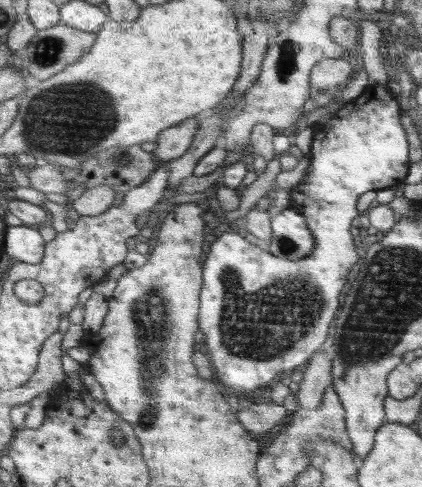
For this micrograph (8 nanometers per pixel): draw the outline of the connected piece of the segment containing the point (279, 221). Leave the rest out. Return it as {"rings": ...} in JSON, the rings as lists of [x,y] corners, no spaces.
{"rings":[[[291,206],[284,208],[279,214],[271,218],[272,241],[266,250],[280,259],[290,259],[291,262],[297,262],[308,257],[316,247],[315,236],[307,226],[307,219],[299,210]]]}

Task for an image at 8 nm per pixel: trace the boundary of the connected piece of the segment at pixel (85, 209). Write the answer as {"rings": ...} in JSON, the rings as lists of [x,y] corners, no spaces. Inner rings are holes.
{"rings":[[[98,185],[76,194],[72,198],[72,204],[80,216],[98,216],[108,210],[114,198],[116,198],[114,187]]]}

